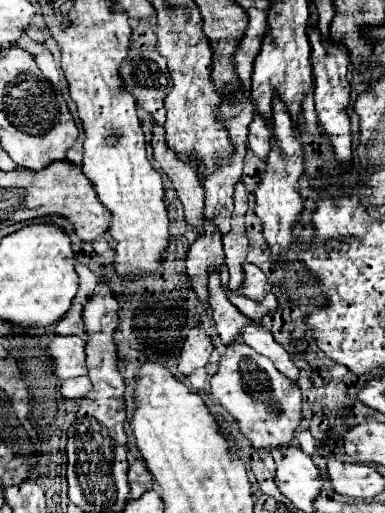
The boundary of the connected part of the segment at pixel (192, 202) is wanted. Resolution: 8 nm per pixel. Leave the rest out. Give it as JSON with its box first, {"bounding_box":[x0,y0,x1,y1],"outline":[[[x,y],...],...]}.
{"bounding_box":[153,124,203,228],"outline":[[[155,124],[153,128],[153,158],[159,162],[161,170],[173,182],[173,190],[177,192],[179,200],[183,202],[185,210],[185,224],[187,228],[201,228],[203,220],[203,186],[195,174],[195,170],[177,158],[177,154],[167,146],[163,126]]]}

